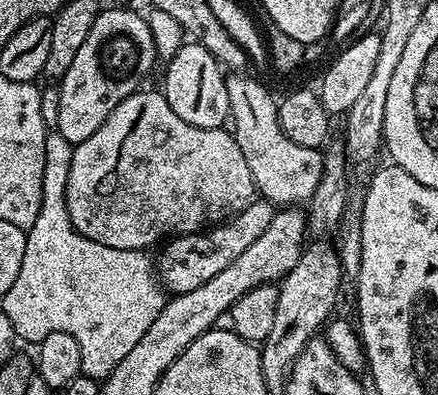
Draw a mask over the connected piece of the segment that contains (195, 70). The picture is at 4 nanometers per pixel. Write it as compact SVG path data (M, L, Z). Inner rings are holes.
M186 40L181 48L165 63L166 75L162 78L160 90L166 95L173 112L187 124L196 128L220 129L224 118L230 114L228 104L227 75L223 66L198 42Z

